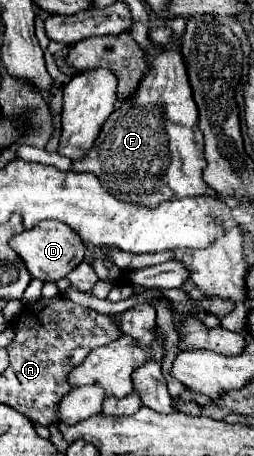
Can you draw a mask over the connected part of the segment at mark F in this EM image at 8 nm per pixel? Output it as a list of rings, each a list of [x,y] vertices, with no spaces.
[[[166,23],[150,27],[150,43],[156,53],[144,51],[148,71],[140,79],[138,89],[130,99],[120,101],[86,155],[72,161],[72,171],[94,173],[116,199],[150,209],[160,205],[162,199],[216,195],[202,179],[206,159],[198,127],[198,107],[192,97],[180,45],[170,35],[172,29]]]

